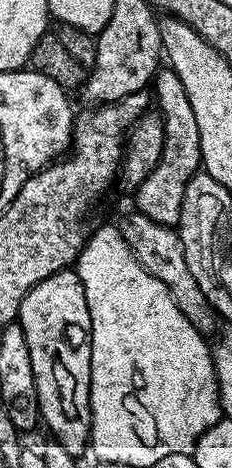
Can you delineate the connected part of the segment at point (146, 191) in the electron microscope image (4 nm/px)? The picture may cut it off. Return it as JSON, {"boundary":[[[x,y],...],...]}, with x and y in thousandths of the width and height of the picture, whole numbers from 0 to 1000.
{"boundary":[[[698,147],[668,158],[655,171],[655,203],[677,226],[681,220],[698,226],[690,244],[707,259],[707,327],[690,327],[672,361],[655,361],[655,370],[638,370],[638,378],[621,378],[621,387],[586,404],[586,451],[690,481],[763,487],[793,404],[871,357],[862,267],[845,267],[845,241],[828,241],[828,216],[810,216],[810,199],[793,199],[793,179],[741,147]]]}

